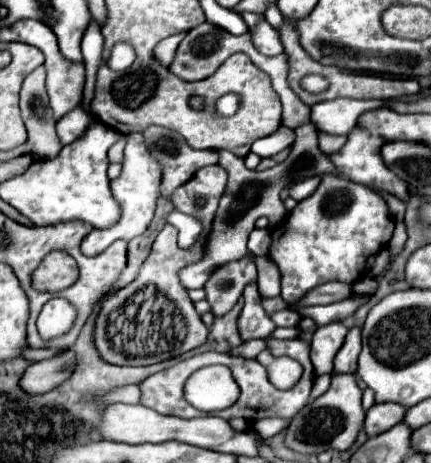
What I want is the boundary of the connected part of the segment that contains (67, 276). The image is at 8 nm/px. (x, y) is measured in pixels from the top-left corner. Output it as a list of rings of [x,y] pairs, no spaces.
[[[51,252],[33,274],[33,286],[41,292],[57,292],[77,282],[79,270],[75,260],[65,252]]]

